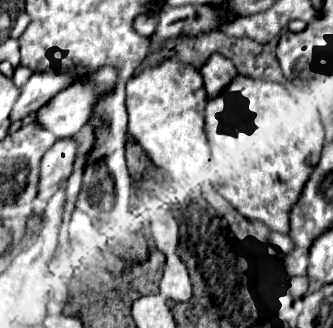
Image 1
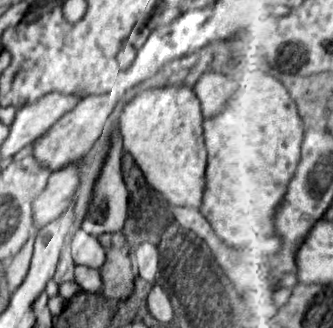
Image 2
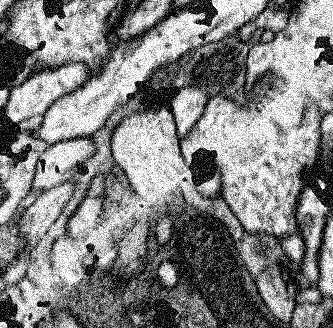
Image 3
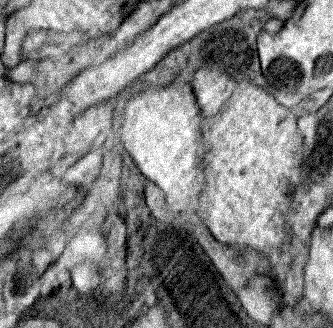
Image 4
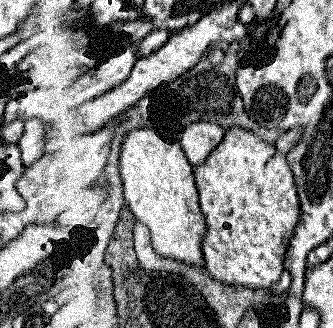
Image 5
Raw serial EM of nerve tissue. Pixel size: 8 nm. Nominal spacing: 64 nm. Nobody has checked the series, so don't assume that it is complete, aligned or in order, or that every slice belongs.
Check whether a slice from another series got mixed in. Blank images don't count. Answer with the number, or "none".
none

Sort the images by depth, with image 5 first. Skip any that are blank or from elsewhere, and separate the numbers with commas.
5, 4, 3, 2, 1

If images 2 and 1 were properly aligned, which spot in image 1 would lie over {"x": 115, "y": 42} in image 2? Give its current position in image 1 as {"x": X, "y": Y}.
{"x": 138, "y": 6}

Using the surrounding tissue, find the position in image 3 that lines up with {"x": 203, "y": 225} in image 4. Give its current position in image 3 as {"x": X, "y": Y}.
{"x": 236, "y": 218}

